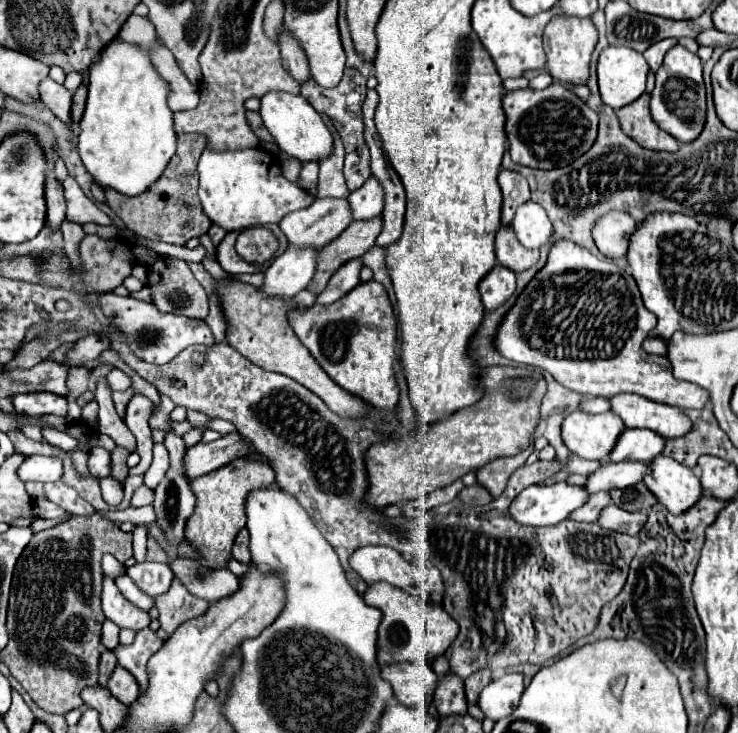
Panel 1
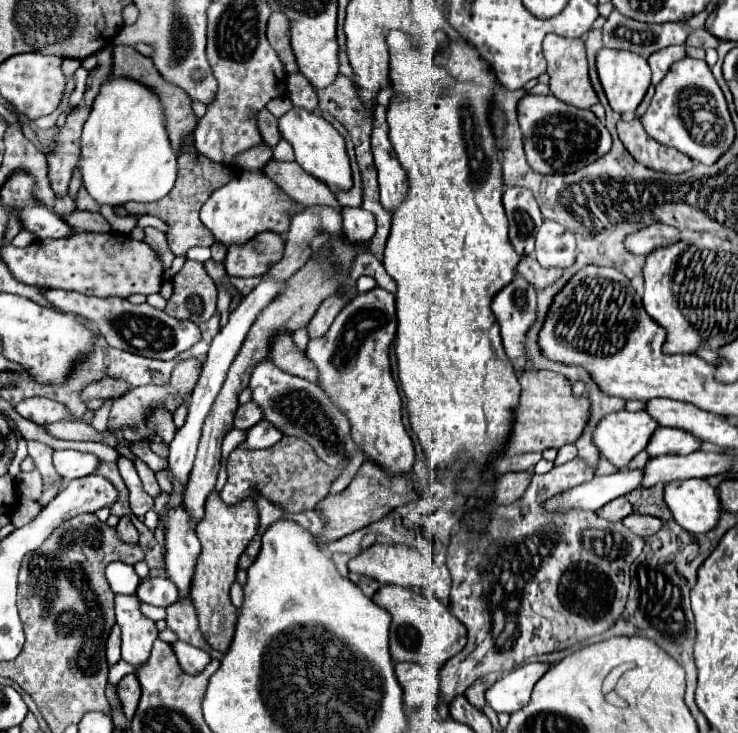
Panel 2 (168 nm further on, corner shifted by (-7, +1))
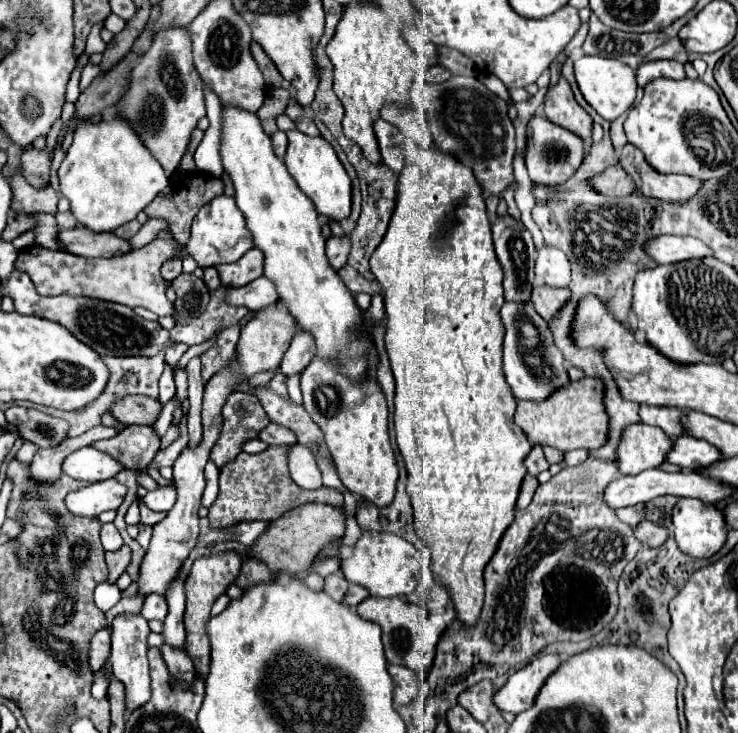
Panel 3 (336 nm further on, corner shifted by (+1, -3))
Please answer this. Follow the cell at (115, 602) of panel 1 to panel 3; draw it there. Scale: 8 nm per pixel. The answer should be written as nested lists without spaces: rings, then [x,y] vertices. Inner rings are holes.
[[[141,614],[117,616],[111,628],[111,666],[113,666],[113,676],[125,684],[127,714],[147,704],[147,700],[151,698],[151,686],[149,686],[151,678],[149,678],[149,664],[147,664],[147,636],[149,636],[149,626]]]

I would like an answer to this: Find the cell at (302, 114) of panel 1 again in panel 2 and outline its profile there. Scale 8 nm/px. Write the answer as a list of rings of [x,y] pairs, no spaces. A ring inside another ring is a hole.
[[[293,106],[287,114],[283,114],[279,118],[279,132],[281,132],[281,138],[293,146],[295,162],[305,172],[309,172],[311,176],[329,184],[333,190],[351,188],[351,168],[349,168],[349,156],[345,150],[345,140],[333,128],[333,124],[327,122],[321,114],[307,112],[305,108]]]

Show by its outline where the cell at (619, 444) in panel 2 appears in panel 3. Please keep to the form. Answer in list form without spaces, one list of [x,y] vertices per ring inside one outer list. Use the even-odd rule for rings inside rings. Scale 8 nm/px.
[[[633,424],[627,426],[623,440],[617,448],[617,464],[621,474],[635,476],[643,470],[651,470],[667,462],[673,440],[657,426]]]

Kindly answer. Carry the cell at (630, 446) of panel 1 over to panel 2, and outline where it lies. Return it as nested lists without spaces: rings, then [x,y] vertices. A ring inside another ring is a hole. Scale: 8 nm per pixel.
[[[657,428],[655,436],[651,436],[647,444],[649,456],[661,456],[661,454],[689,454],[699,450],[701,440],[691,436],[685,430],[677,428]]]

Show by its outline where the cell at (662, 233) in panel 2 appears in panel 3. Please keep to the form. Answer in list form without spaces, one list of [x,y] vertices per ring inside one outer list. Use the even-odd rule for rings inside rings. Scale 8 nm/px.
[[[659,236],[647,242],[647,254],[659,264],[677,264],[683,260],[695,260],[703,256],[715,256],[715,252],[697,238],[689,236]]]

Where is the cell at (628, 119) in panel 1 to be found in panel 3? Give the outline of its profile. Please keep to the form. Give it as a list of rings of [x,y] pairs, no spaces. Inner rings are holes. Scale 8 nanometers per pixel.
[[[627,144],[621,150],[619,164],[627,170],[627,174],[631,174],[641,194],[669,204],[685,204],[701,190],[701,182],[695,178],[681,174],[659,174],[649,168],[643,152],[639,152],[633,144]]]

